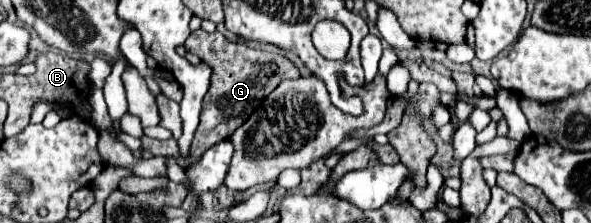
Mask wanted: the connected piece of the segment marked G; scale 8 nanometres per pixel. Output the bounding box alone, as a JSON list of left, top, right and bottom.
[171,29,299,165]

